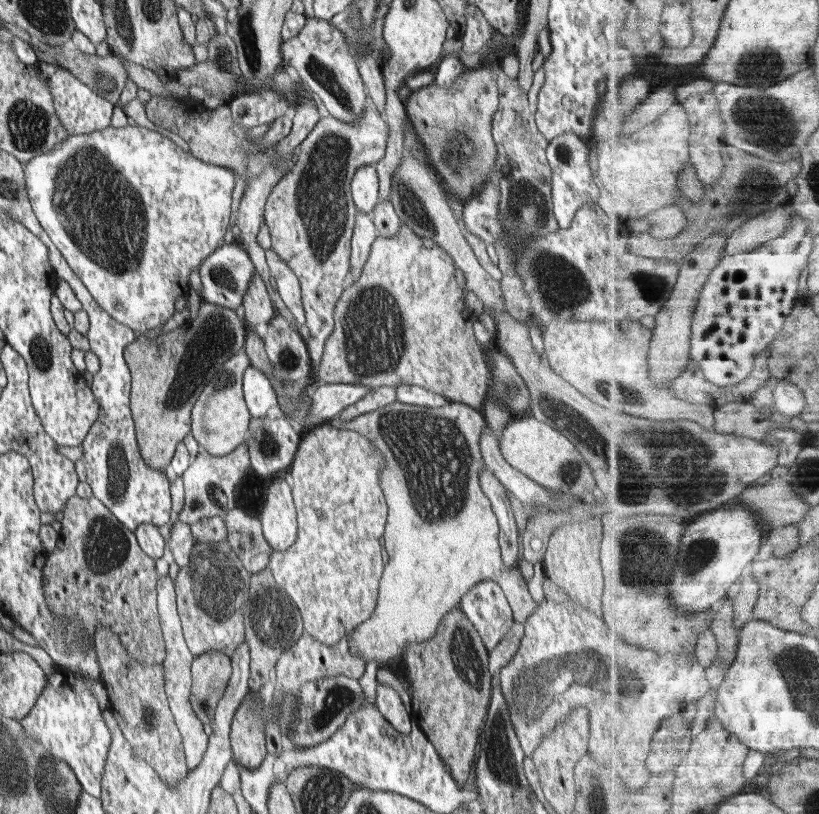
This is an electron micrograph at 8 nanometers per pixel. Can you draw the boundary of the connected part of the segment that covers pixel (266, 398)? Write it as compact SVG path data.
M252 366L243 374L243 396L249 413L254 418L263 417L268 408L278 405L278 395L270 379Z

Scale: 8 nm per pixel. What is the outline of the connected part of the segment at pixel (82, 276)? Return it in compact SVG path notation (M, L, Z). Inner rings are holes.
M137 125L71 134L50 151L50 156L35 156L29 162L25 165L25 177L34 214L93 299L114 321L128 326L136 336L170 320L176 300L180 296L188 297L190 272L199 270L203 260L224 244L224 234L232 216L232 190L236 186L237 175L233 168L206 164L191 152L183 151L170 138ZM54 158L60 164L56 166L56 192L52 192L52 200L46 206L46 202L40 202L38 194L30 192L29 162L54 162Z

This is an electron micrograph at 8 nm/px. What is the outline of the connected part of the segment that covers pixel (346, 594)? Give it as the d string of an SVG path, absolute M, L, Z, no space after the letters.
M329 422L324 423L310 429L301 437L293 462L284 474L290 481L293 501L297 510L297 539L290 548L283 551L273 551L268 568L271 570L275 581L288 594L293 604L299 608L303 620L303 632L324 644L335 645L343 638L352 635L359 624L371 618L377 606L380 581L385 569L384 560L382 559L382 536L385 531L388 509L381 482L379 481L381 480L379 471L386 465L386 460L384 460L382 452L378 452L376 449L374 444L359 432L335 427Z

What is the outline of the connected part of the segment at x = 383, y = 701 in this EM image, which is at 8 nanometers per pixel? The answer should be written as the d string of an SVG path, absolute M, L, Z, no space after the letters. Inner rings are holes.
M379 682L378 688L376 688L375 703L382 717L396 731L405 735L411 733L414 720L412 720L410 713L406 712L406 708L404 708L398 692L392 686L386 686Z

